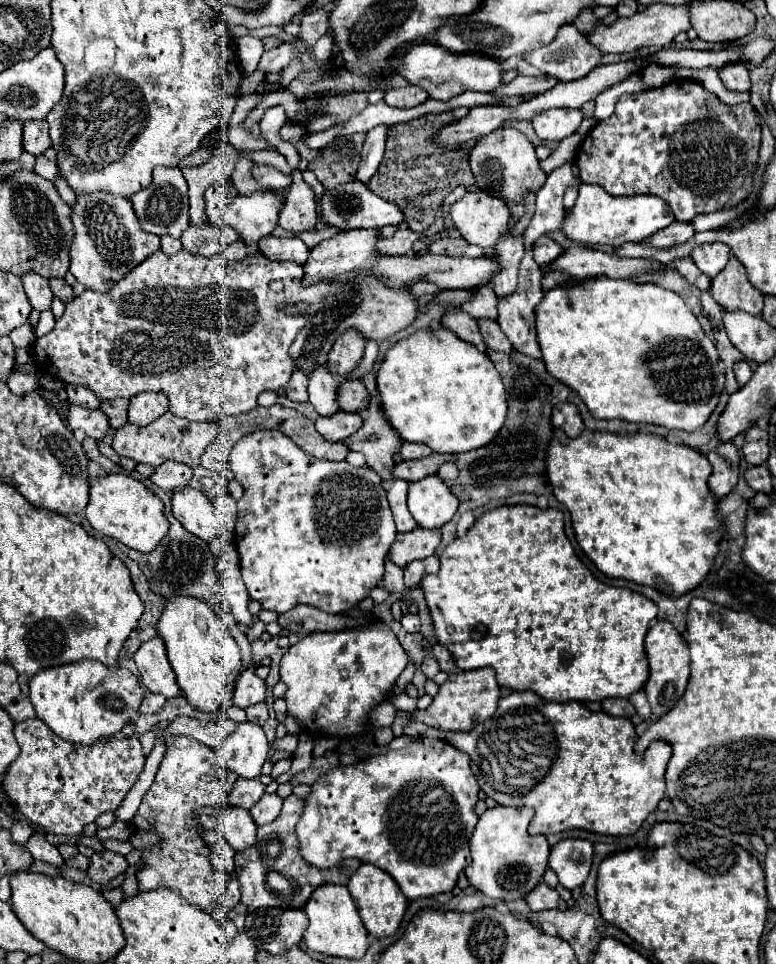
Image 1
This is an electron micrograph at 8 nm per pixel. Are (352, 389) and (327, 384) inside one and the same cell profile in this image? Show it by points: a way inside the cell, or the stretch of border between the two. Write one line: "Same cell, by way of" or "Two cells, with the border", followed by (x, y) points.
Two cells, with the border (341, 380), (338, 391), (338, 403), (341, 407), (341, 411)

